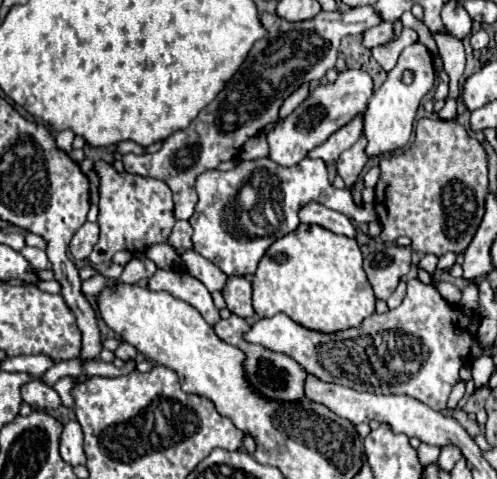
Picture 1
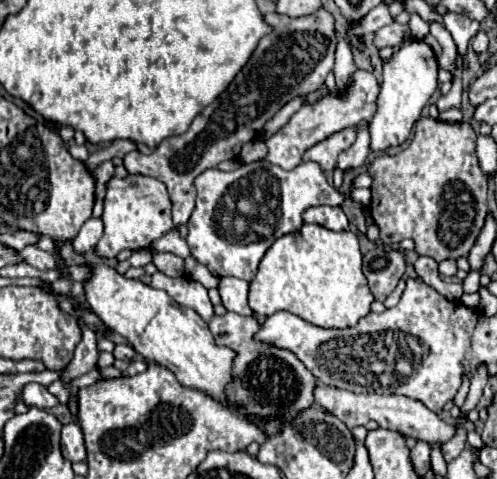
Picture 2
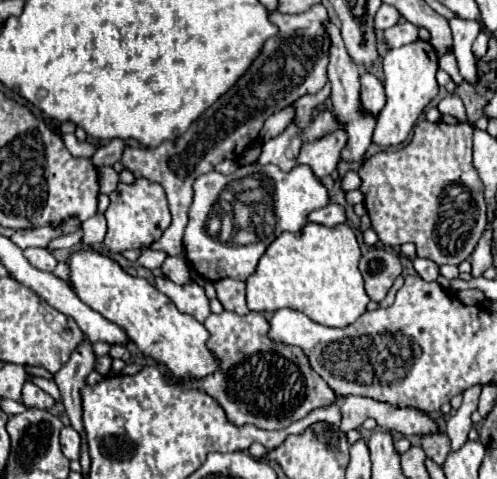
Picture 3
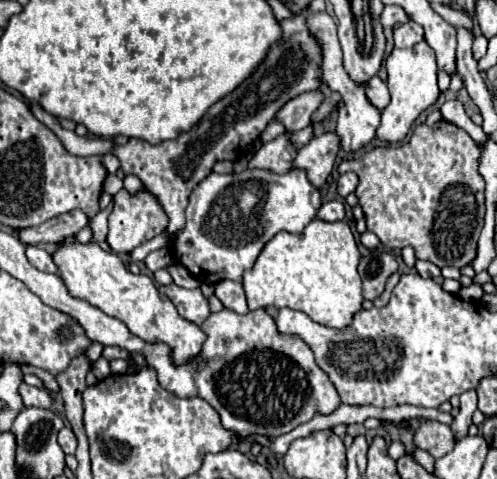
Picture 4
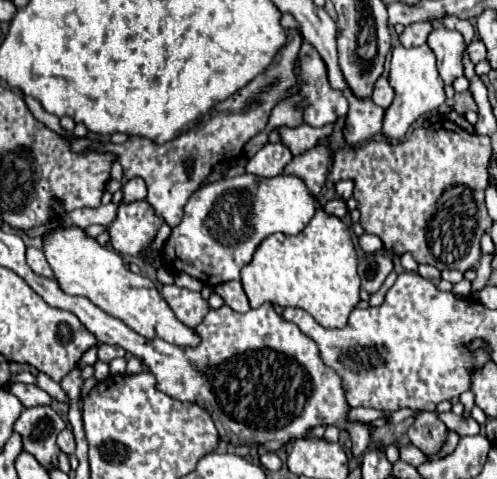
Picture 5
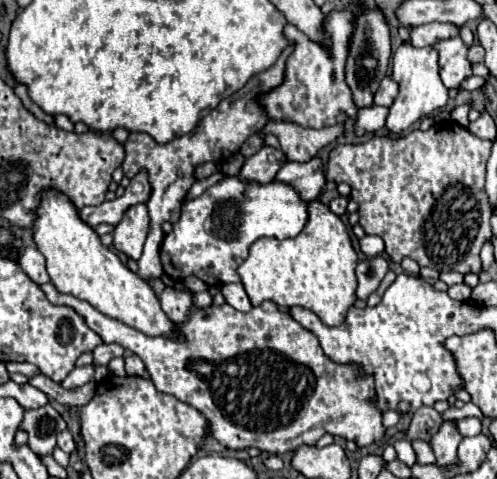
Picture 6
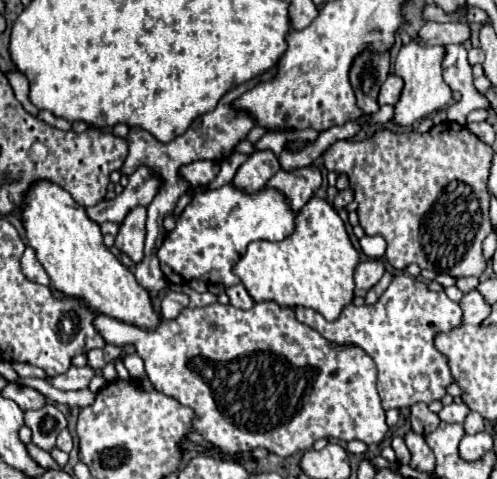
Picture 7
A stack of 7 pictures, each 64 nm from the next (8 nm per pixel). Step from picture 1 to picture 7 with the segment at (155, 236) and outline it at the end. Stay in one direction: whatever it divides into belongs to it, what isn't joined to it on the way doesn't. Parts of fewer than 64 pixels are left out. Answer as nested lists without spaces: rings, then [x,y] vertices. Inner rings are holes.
[[[136,206],[124,222],[120,224],[120,232],[116,236],[116,248],[126,252],[134,264],[138,264],[144,256],[144,232],[146,232],[146,208]]]

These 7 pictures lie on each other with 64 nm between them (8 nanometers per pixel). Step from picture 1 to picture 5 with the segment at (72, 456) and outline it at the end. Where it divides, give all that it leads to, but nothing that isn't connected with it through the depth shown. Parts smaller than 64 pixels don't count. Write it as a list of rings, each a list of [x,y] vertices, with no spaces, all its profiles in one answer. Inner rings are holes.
[[[68,428],[62,430],[62,432],[58,434],[58,446],[60,446],[62,452],[66,452],[66,454],[74,454],[74,450],[76,450],[76,442],[74,442],[74,436],[72,436],[72,432],[70,432]]]

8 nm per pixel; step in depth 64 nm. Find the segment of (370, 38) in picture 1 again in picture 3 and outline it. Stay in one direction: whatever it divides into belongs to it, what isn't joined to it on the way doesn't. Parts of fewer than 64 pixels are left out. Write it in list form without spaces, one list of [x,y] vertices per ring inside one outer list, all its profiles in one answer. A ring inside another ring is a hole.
[[[410,22],[396,24],[388,30],[384,30],[384,36],[386,36],[388,48],[400,48],[400,46],[406,46],[406,44],[412,44],[418,40],[418,26],[410,24]]]

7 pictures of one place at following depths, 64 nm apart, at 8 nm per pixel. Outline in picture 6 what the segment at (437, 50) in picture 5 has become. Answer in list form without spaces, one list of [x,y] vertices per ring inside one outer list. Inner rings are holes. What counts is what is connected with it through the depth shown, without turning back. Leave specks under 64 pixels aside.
[[[462,38],[440,40],[434,44],[440,52],[440,76],[446,88],[460,88],[460,84],[472,76],[472,66],[468,62],[468,48]]]

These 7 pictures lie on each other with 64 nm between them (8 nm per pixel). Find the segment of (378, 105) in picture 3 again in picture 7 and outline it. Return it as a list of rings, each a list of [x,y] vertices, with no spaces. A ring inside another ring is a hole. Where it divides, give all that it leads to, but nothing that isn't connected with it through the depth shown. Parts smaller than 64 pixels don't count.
[[[390,74],[386,78],[386,82],[382,84],[380,88],[380,96],[378,96],[378,104],[396,104],[398,98],[400,98],[400,92],[402,92],[402,78],[396,76],[396,74]]]

